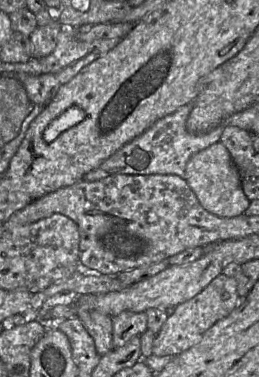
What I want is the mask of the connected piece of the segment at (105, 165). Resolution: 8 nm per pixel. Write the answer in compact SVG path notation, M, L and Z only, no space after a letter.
M192 103L186 104L158 121L132 141L125 144L117 152L106 159L98 168L88 172L83 181L94 182L107 177L125 175L177 175L184 177L185 168L190 158L220 141L223 125L219 125L202 134L192 134L186 128Z

